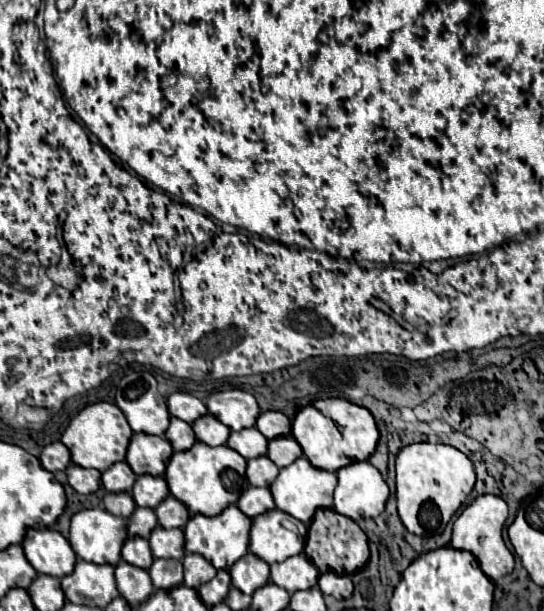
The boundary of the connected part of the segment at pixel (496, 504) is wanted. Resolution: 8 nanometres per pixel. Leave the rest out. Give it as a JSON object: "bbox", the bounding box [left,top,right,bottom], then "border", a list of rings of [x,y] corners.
{"bbox":[451,495,515,581],"border":[[[481,495],[471,505],[467,505],[465,511],[453,523],[451,546],[455,549],[469,549],[477,557],[483,573],[491,581],[509,575],[515,567],[515,559],[503,541],[505,519],[507,519],[507,503],[497,495]]]}

